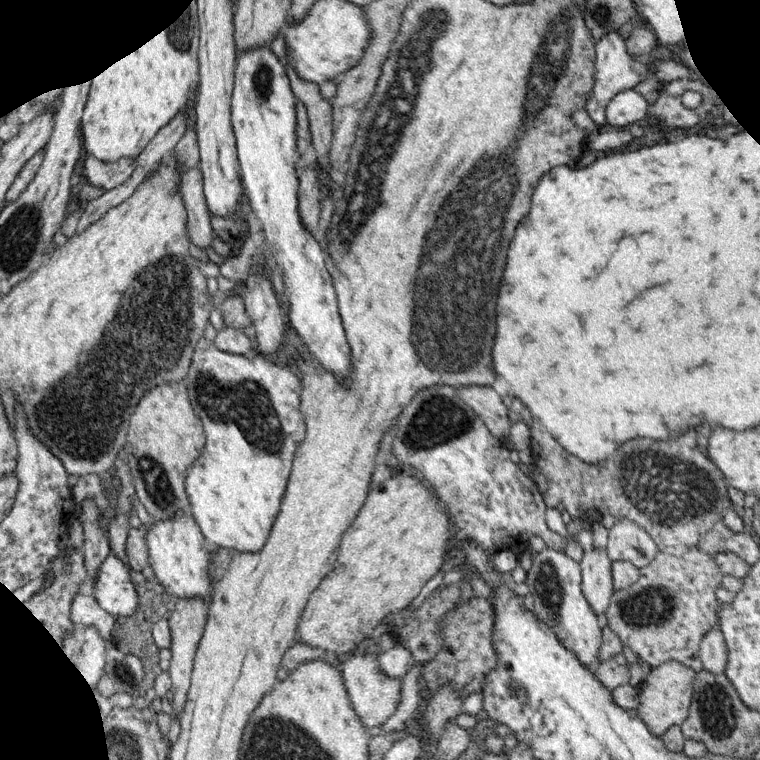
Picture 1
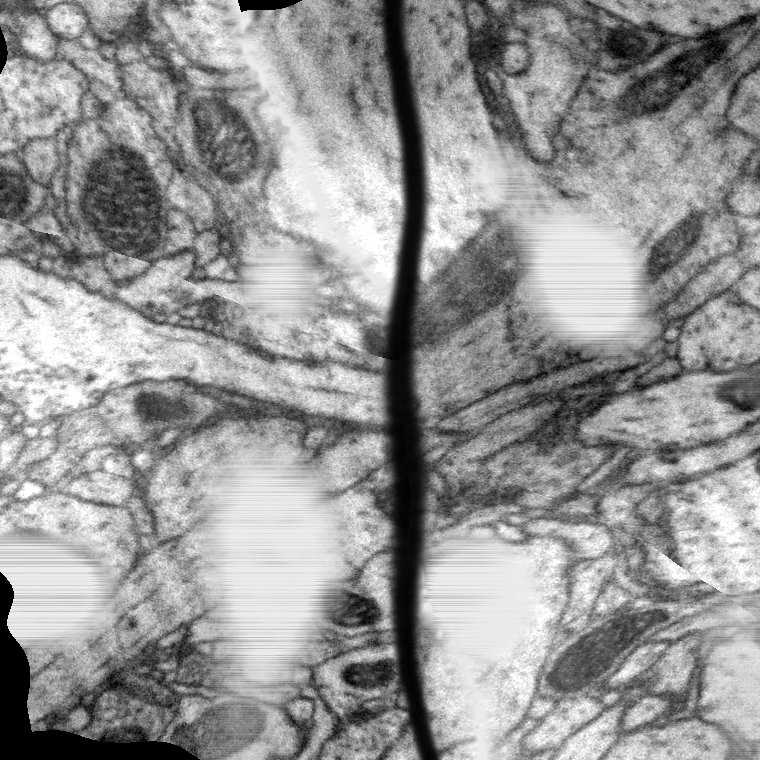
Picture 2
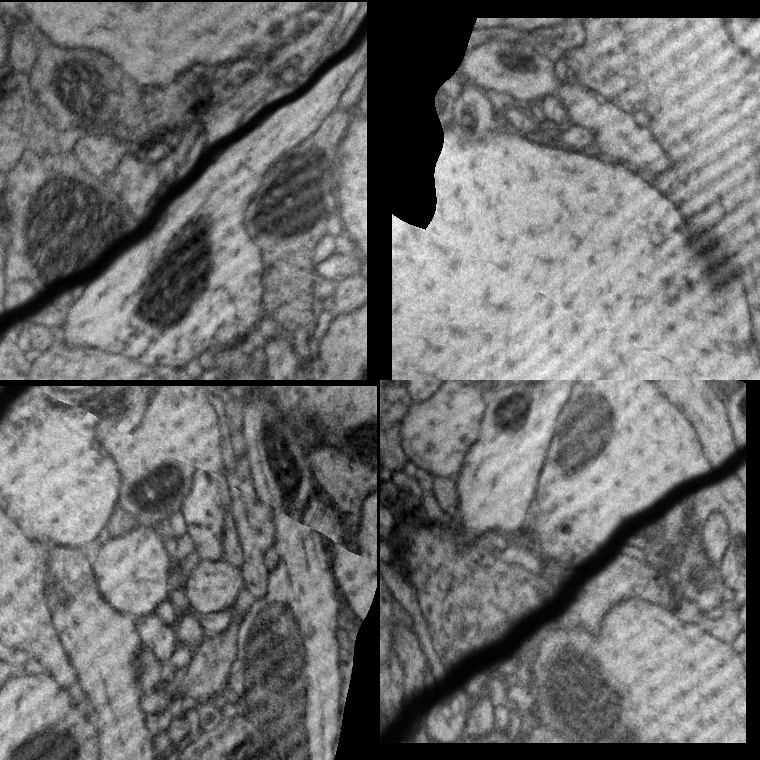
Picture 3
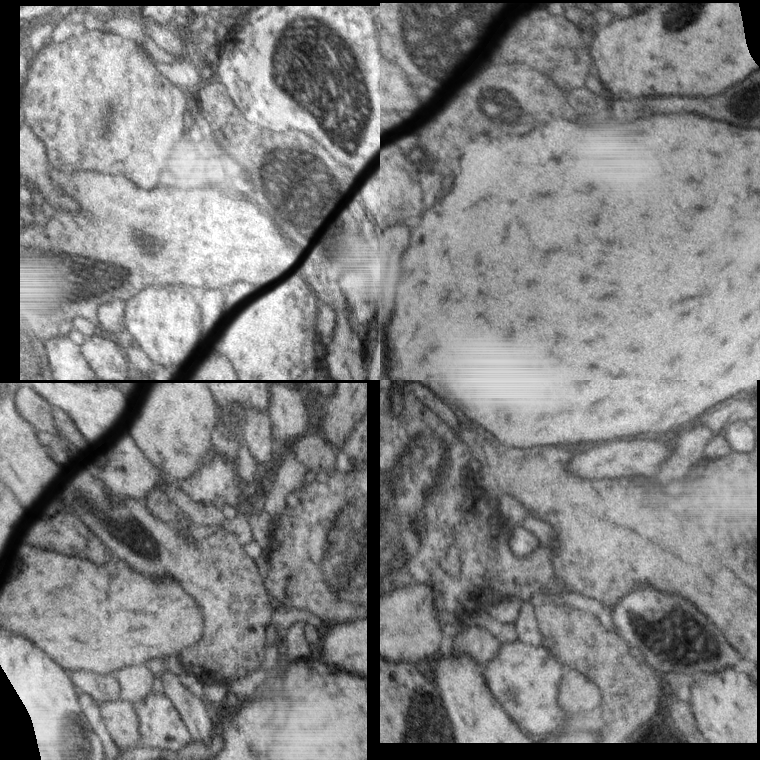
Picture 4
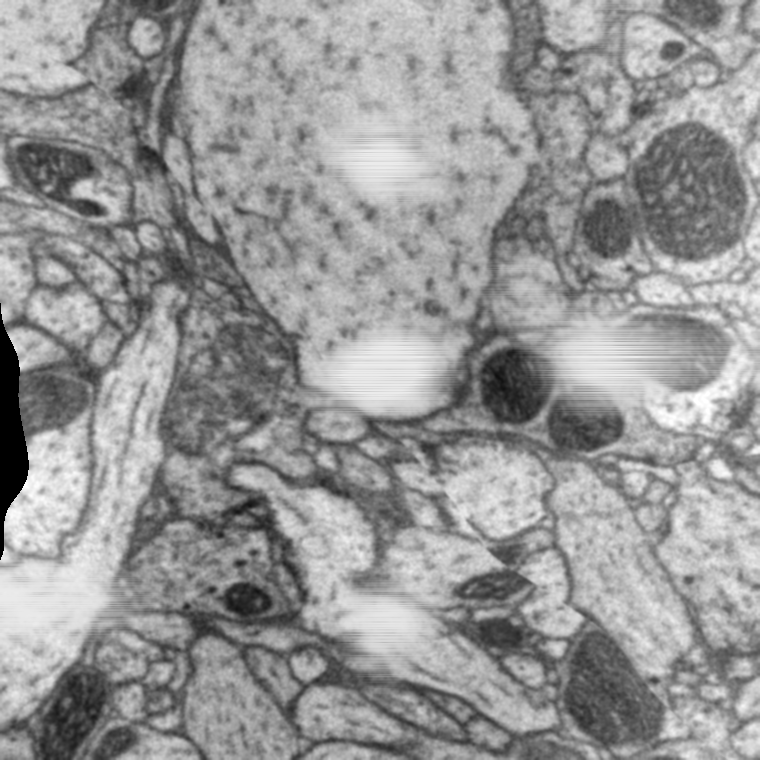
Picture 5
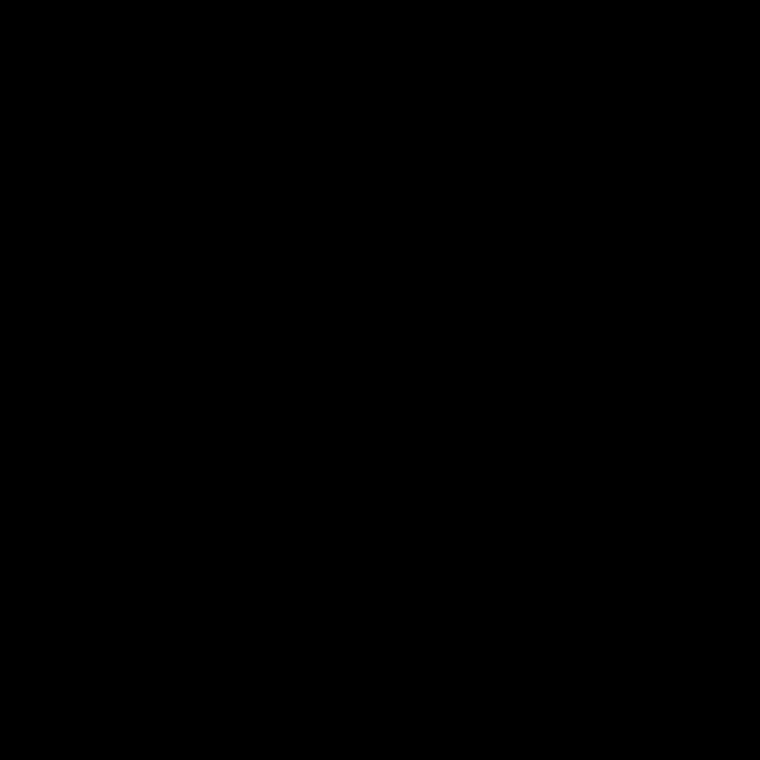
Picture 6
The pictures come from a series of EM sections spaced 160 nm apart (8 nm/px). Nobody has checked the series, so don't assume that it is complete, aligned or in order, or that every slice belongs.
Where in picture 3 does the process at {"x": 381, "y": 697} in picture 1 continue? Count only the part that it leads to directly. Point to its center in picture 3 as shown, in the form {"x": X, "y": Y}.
{"x": 350, "y": 294}

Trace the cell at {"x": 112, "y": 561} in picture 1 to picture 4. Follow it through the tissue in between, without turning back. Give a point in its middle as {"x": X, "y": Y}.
{"x": 103, "y": 355}

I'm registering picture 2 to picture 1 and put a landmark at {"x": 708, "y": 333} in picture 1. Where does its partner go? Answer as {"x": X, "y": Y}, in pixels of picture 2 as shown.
{"x": 337, "y": 60}

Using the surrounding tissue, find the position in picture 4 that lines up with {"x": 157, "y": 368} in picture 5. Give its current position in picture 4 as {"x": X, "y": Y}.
{"x": 437, "y": 598}

